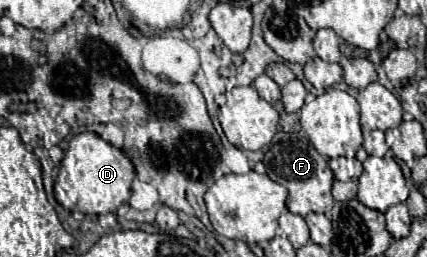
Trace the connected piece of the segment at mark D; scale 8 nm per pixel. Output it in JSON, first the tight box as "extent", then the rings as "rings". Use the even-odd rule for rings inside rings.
{"extent":[55,132,135,214],"rings":[[[95,132],[75,134],[61,160],[59,174],[55,180],[55,198],[67,210],[79,210],[83,214],[109,214],[117,212],[119,206],[129,202],[131,182],[135,168],[131,160],[115,146],[105,142]]]}

